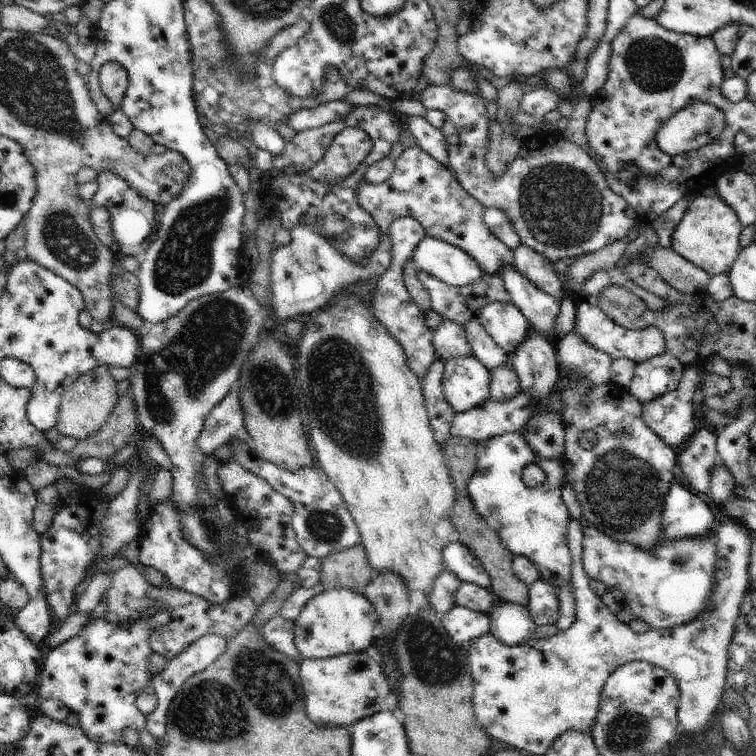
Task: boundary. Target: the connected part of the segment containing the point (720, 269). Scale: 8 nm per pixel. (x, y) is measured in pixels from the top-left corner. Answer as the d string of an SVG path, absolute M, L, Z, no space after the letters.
M699 194L688 205L684 216L675 226L669 247L713 277L720 273L728 273L734 264L741 251L739 236L742 229L743 226L731 206L720 198L705 197Z

